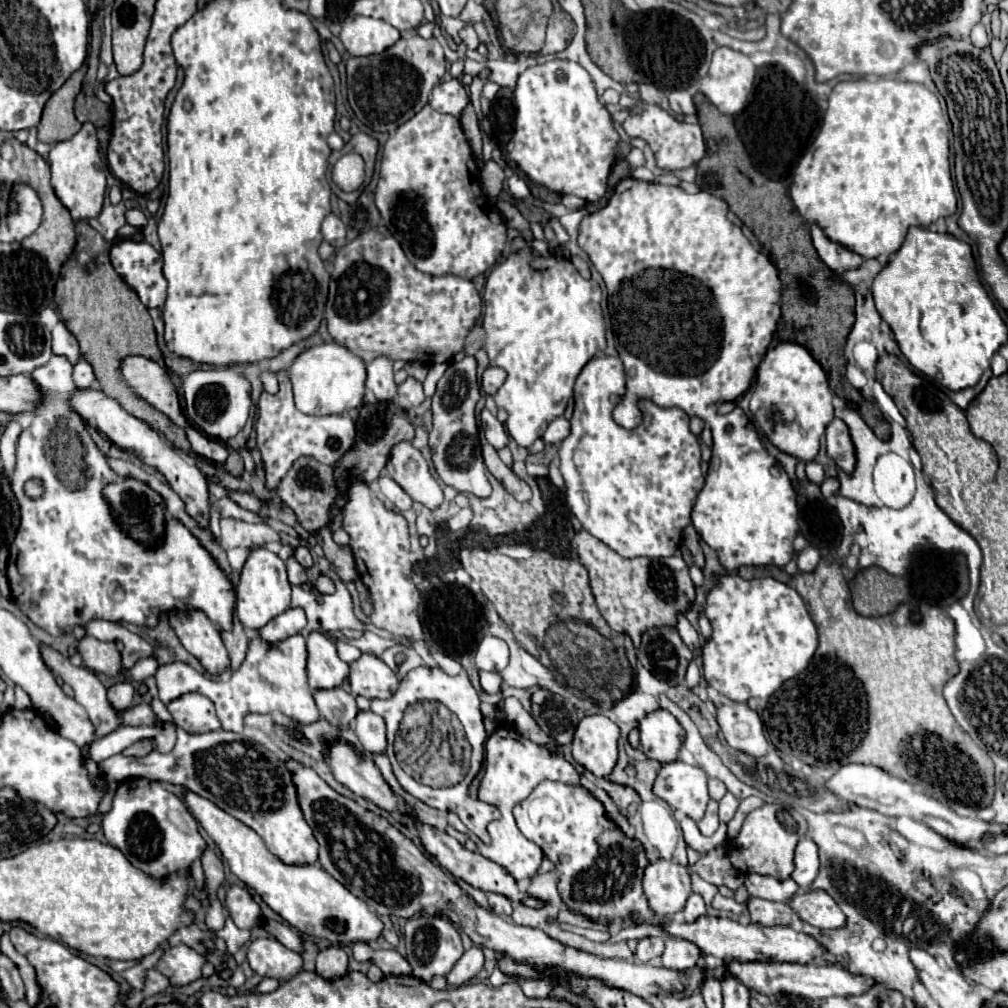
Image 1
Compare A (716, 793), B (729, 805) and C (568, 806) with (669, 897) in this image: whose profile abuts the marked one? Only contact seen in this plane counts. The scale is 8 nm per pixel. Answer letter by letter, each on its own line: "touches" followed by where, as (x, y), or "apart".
A: apart
B: apart
C: touches (645, 894)

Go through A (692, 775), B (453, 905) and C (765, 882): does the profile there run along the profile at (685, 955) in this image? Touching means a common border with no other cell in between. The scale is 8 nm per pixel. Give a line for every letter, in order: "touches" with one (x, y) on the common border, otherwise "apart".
A: apart
B: touches (673, 969)
C: apart

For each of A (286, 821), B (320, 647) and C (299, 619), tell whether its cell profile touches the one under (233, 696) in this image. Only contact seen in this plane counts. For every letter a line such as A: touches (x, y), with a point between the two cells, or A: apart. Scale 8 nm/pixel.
A: touches (231, 731)
B: touches (306, 665)
C: touches (275, 641)

